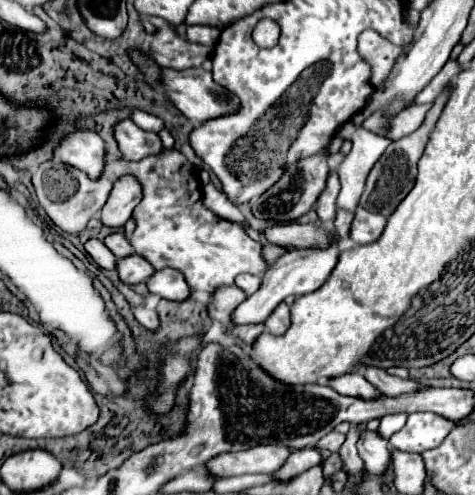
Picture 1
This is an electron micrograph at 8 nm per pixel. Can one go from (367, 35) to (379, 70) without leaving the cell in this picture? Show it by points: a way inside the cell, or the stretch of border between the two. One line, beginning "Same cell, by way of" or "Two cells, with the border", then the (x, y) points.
Same cell, by way of (365, 45)

